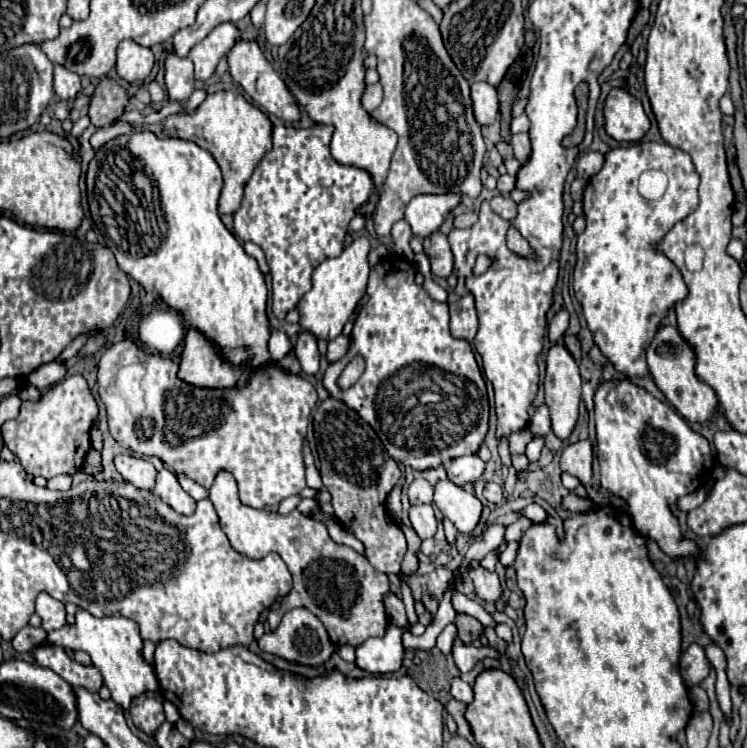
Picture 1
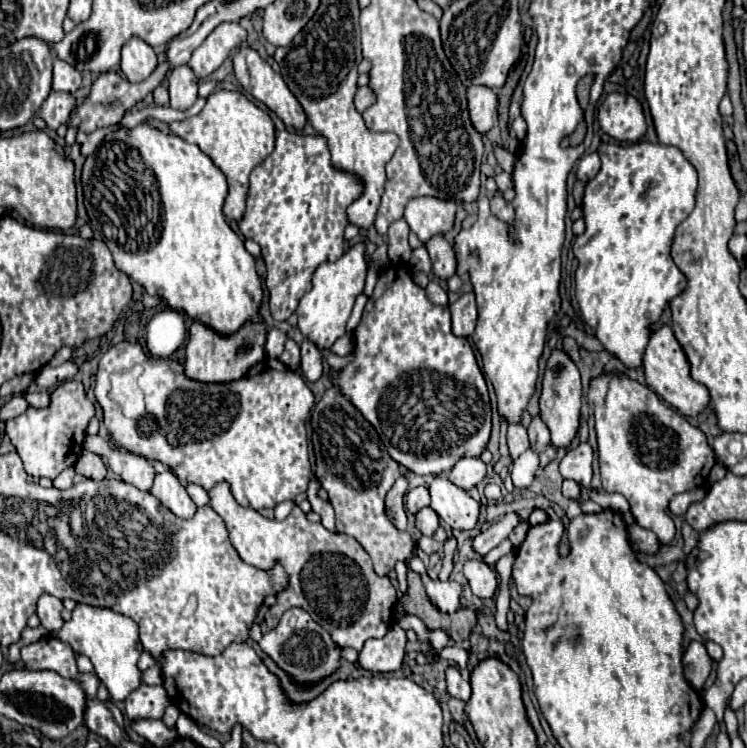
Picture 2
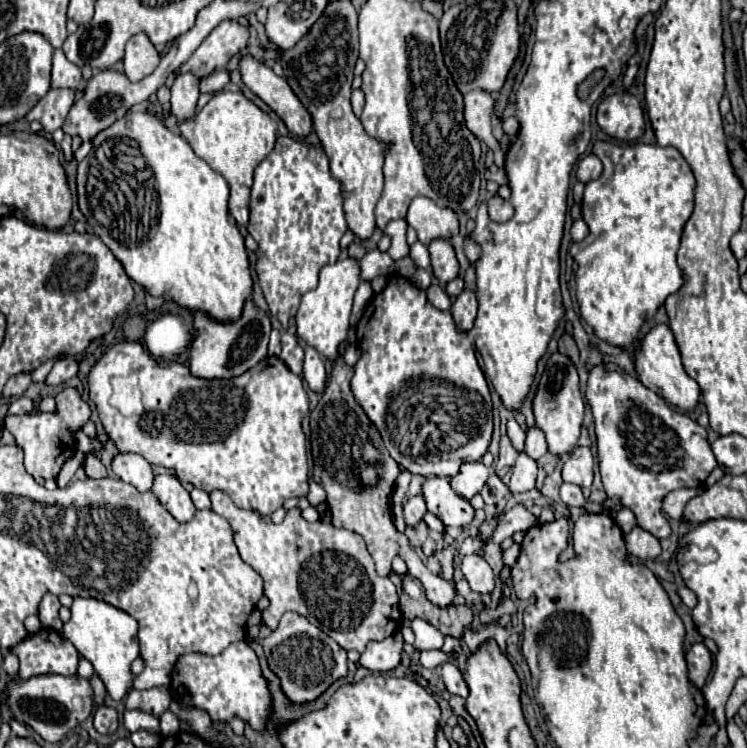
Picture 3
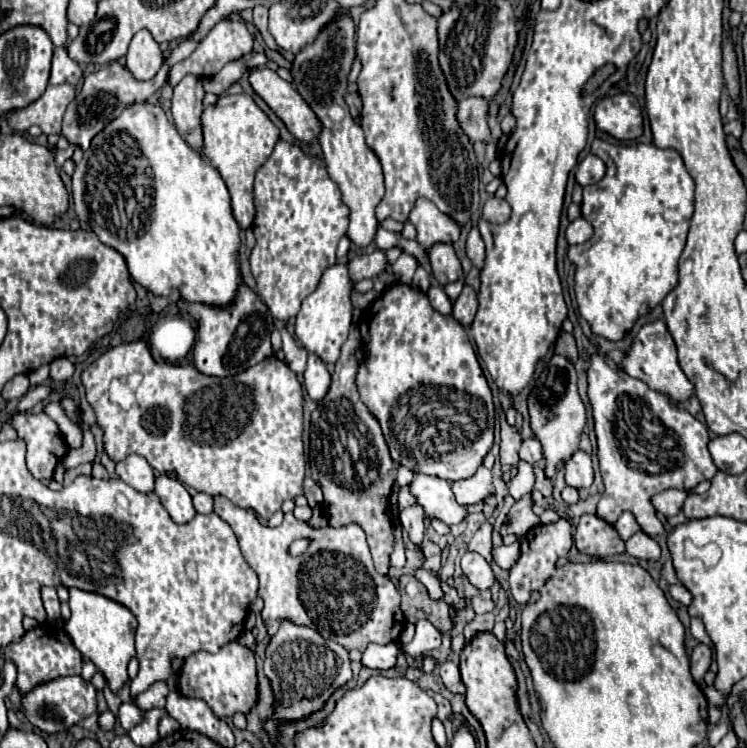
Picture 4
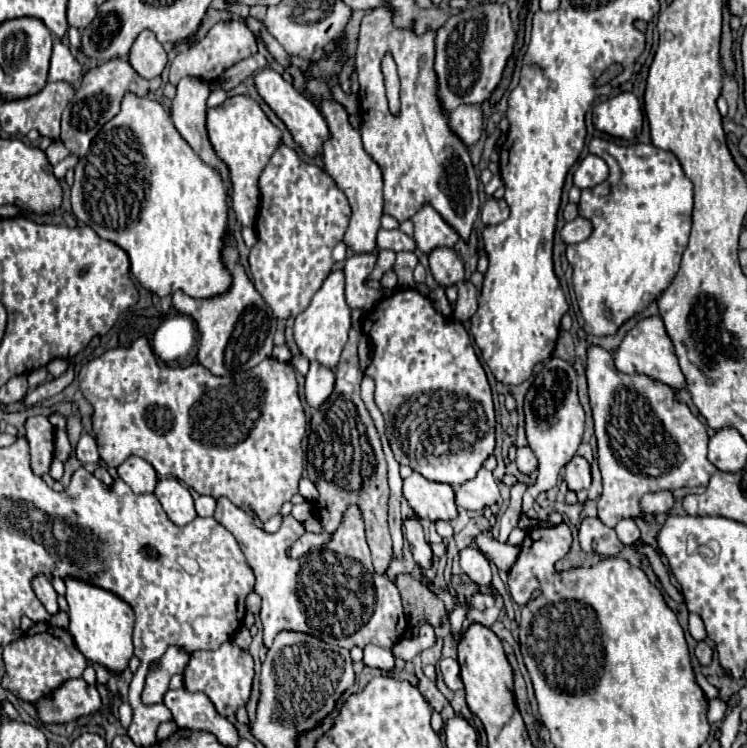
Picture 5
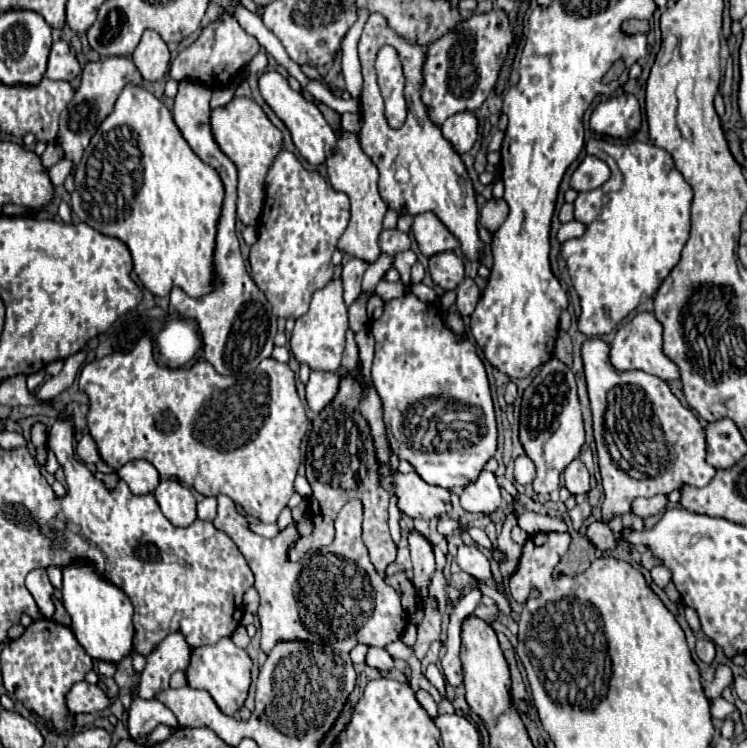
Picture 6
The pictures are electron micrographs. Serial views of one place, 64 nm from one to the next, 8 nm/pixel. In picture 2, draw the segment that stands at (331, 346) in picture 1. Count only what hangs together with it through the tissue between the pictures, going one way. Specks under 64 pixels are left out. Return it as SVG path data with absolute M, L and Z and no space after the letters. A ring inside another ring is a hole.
M346 334L346 336L338 338L338 342L332 346L332 352L338 354L338 356L344 356L344 354L348 354L352 350L352 346L354 346L354 336Z

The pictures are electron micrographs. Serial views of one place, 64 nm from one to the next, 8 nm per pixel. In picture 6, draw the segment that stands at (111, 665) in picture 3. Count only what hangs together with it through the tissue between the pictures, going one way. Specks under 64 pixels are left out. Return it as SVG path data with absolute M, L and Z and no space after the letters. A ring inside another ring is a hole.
M74 560L62 568L62 602L72 616L72 630L88 656L108 662L122 662L132 650L132 612L130 598L112 582L102 578L90 562Z

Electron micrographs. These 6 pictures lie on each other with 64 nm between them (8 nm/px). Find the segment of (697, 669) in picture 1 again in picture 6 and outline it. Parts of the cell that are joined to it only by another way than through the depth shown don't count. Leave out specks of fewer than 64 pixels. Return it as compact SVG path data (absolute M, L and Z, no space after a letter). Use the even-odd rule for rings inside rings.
M700 638L700 640L696 642L696 654L698 654L698 658L700 658L702 662L708 662L708 664L710 664L710 662L714 660L714 656L716 656L716 646L714 646L714 642Z

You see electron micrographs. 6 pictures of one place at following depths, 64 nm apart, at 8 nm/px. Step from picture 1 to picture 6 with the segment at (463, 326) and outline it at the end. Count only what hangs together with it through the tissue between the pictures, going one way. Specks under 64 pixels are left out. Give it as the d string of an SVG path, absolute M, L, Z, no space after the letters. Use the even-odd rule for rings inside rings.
M464 278L458 288L456 288L456 294L458 294L458 300L456 300L456 306L458 306L458 312L460 316L470 316L480 300L480 290L476 286L476 282L472 278Z

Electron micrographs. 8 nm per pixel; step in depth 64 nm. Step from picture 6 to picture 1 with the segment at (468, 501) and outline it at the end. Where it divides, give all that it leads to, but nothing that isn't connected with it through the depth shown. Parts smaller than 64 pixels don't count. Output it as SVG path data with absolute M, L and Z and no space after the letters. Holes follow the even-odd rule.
M478 454L454 458L454 462L446 464L446 472L448 472L448 480L452 480L458 486L472 484L484 474L484 462L480 460Z

